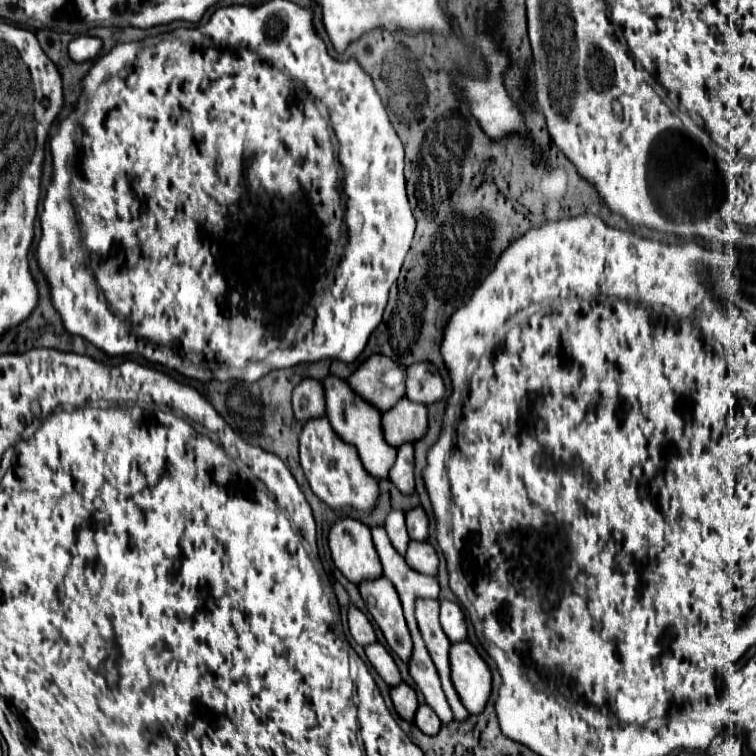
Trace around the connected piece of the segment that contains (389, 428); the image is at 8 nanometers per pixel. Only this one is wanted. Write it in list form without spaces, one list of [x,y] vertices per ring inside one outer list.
[[[402,398],[394,408],[382,414],[384,436],[392,446],[420,440],[428,430],[428,408]]]

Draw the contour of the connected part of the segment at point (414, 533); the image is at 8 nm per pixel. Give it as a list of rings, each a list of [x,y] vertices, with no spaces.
[[[422,506],[406,512],[406,526],[408,526],[408,534],[412,540],[428,540],[430,520],[428,520],[428,514]]]

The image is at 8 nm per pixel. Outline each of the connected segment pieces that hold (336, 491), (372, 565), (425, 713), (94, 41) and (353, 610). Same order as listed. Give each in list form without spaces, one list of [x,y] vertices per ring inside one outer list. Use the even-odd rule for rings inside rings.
[[[326,416],[310,418],[302,426],[302,432],[300,432],[300,464],[304,468],[304,474],[310,482],[312,492],[322,502],[326,502],[332,510],[356,508],[360,512],[372,512],[378,506],[380,480],[364,468],[360,456],[356,452],[356,446],[344,442],[332,430]]]
[[[354,518],[338,520],[328,534],[336,568],[354,584],[382,576],[380,558],[372,542],[370,528]],[[350,560],[350,562],[342,562]]]
[[[426,704],[418,708],[416,718],[414,718],[414,724],[416,724],[424,734],[428,734],[428,736],[438,734],[440,728],[442,728],[442,722],[440,722],[440,718],[436,718],[436,712],[430,710],[430,706],[426,706]]]
[[[78,36],[68,46],[70,58],[76,62],[96,60],[102,54],[102,40],[96,36]]]
[[[350,606],[348,608],[348,626],[350,626],[352,638],[360,646],[368,646],[368,644],[374,644],[376,642],[376,632],[374,632],[370,620],[356,606]]]

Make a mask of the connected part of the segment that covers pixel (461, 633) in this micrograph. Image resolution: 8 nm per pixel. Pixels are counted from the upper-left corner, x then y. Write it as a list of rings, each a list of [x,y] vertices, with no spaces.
[[[442,600],[440,602],[442,612],[442,630],[448,634],[452,642],[464,642],[468,638],[468,624],[462,608],[456,602]]]

